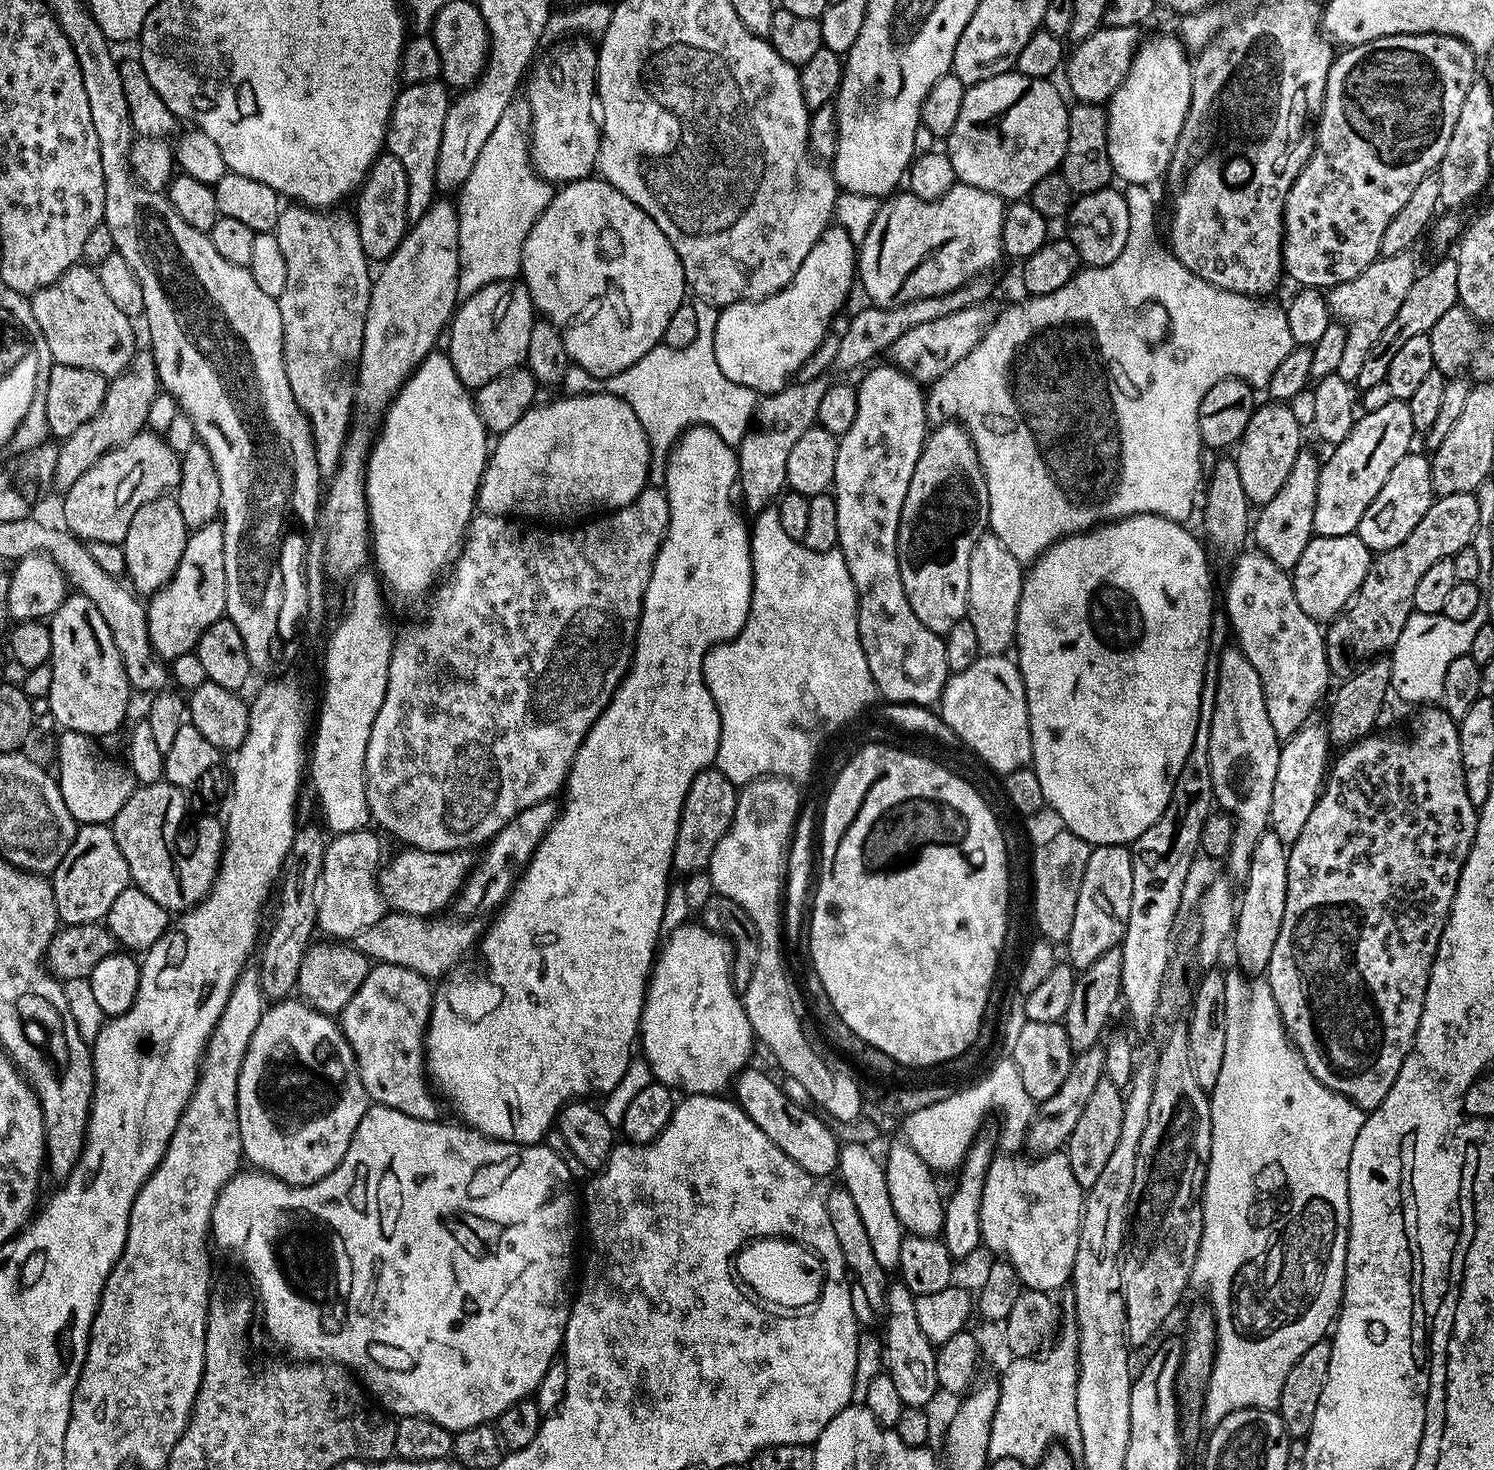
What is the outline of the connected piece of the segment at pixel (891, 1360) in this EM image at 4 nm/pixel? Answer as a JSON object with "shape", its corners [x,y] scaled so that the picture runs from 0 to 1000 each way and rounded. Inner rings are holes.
{"shape":[[[595,873],[590,890],[590,895],[592,895],[592,922],[594,924],[593,933],[595,936],[598,937],[598,943],[604,951],[605,957],[620,959],[621,954],[626,951],[627,947],[628,948],[627,917],[614,902],[614,893],[612,892],[612,884],[613,882],[605,873]]]}

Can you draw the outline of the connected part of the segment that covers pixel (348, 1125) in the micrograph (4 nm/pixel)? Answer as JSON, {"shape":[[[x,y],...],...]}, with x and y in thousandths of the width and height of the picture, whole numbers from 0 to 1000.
{"shape":[[[193,679],[177,685],[175,693],[173,695],[173,701],[170,701],[170,706],[167,706],[167,714],[165,714],[165,720],[162,722],[162,728],[159,731],[159,763],[162,774],[163,788],[166,789],[169,795],[179,797],[180,800],[186,801],[196,808],[204,808],[206,805],[212,805],[218,801],[229,790],[237,771],[240,769],[240,763],[245,758],[248,752],[245,739],[242,739],[242,731],[240,728],[240,722],[237,720],[237,714],[234,714],[234,709],[229,703],[227,696],[220,689],[214,688],[200,679]]]}

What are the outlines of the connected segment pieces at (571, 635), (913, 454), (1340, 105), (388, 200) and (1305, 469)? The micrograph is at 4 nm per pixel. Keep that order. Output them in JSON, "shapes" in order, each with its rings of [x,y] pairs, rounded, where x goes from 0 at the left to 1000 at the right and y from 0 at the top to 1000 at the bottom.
{"shapes":[[[[442,331],[431,332],[430,336],[422,341],[422,344],[402,350],[392,356],[394,356],[392,359],[386,359],[384,362],[366,362],[364,358],[350,359],[348,357],[350,356],[339,351],[317,350],[308,371],[307,380],[288,405],[286,420],[274,425],[270,431],[264,433],[258,477],[250,488],[245,508],[245,544],[248,557],[252,561],[253,559],[258,565],[263,566],[270,573],[268,575],[273,577],[282,577],[284,580],[316,578],[318,574],[323,575],[329,571],[333,565],[336,565],[336,562],[343,558],[346,552],[363,544],[370,544],[378,535],[380,525],[392,499],[403,483],[406,483],[423,453],[431,402],[436,393],[436,386],[439,378],[442,376],[442,370],[444,368],[448,355],[447,337]]],[[[591,247],[584,249],[587,250],[582,250],[582,253],[574,259],[574,282],[569,293],[566,293],[566,295],[561,299],[561,314],[558,314],[556,331],[561,344],[561,374],[565,378],[569,393],[573,399],[574,431],[587,471],[592,477],[598,479],[624,480],[629,477],[636,459],[632,434],[630,431],[620,429],[620,426],[614,423],[612,415],[609,415],[601,385],[601,361],[604,344],[606,341],[606,333],[609,333],[609,325],[612,325],[612,317],[614,317],[614,312],[622,293],[621,273],[619,265],[609,258],[603,250]]],[[[959,22],[920,26],[920,29],[900,33],[898,36],[898,38],[896,36],[892,40],[888,53],[886,71],[883,75],[882,84],[880,87],[878,107],[869,118],[866,127],[863,127],[863,132],[861,132],[859,138],[859,185],[861,190],[863,188],[863,190],[868,190],[868,194],[884,197],[891,197],[895,193],[900,193],[909,189],[909,186],[912,186],[912,184],[914,184],[914,181],[917,181],[924,174],[925,159],[928,157],[928,154],[930,154],[930,148],[933,148],[933,146],[938,143],[938,139],[944,135],[944,131],[949,127],[950,122],[963,115],[965,105],[968,105],[968,99],[971,97],[971,91],[973,91],[973,83],[976,83],[981,61],[984,61],[985,55],[989,52],[989,38],[984,31],[973,24]]],[[[258,103],[252,106],[248,113],[244,124],[240,129],[238,134],[237,146],[240,154],[240,162],[242,162],[242,170],[247,178],[256,178],[260,177],[266,170],[269,162],[272,159],[274,150],[272,146],[272,116],[264,105]]],[[[871,306],[869,312],[866,312],[866,317],[863,317],[863,322],[861,322],[861,328],[858,328],[858,333],[850,339],[843,346],[843,352],[840,352],[837,365],[840,372],[849,378],[856,386],[864,388],[871,380],[871,374],[878,368],[880,364],[880,341],[882,341],[882,325],[884,324],[884,311],[881,311],[876,306]]]]}

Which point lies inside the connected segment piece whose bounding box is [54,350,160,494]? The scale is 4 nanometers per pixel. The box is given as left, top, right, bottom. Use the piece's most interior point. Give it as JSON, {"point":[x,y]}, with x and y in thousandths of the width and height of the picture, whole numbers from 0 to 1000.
{"point":[83,281]}

